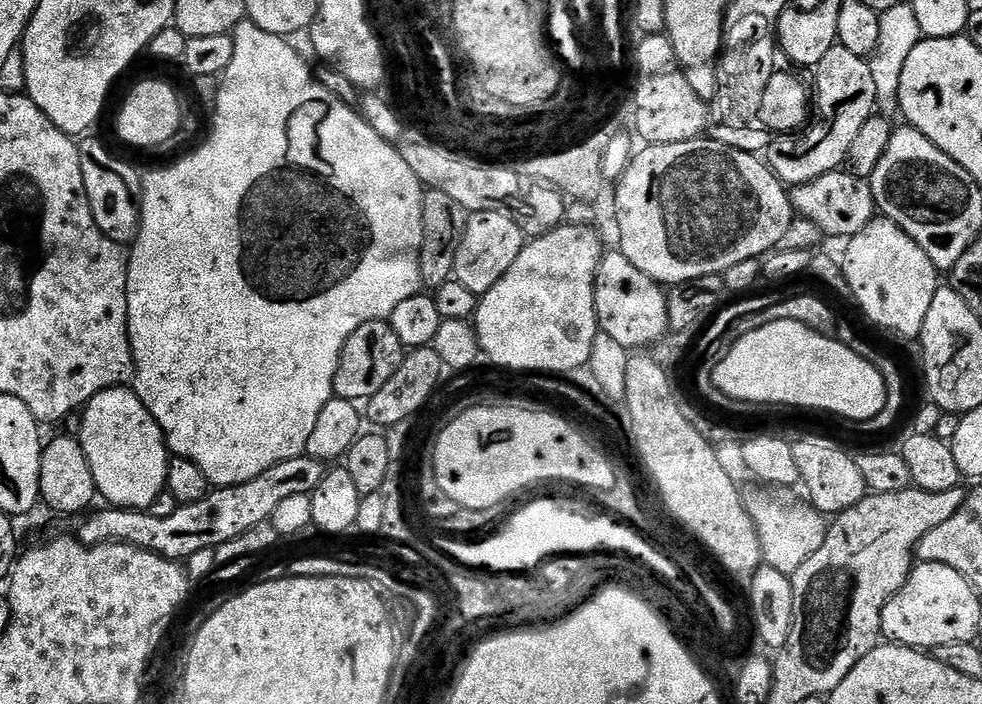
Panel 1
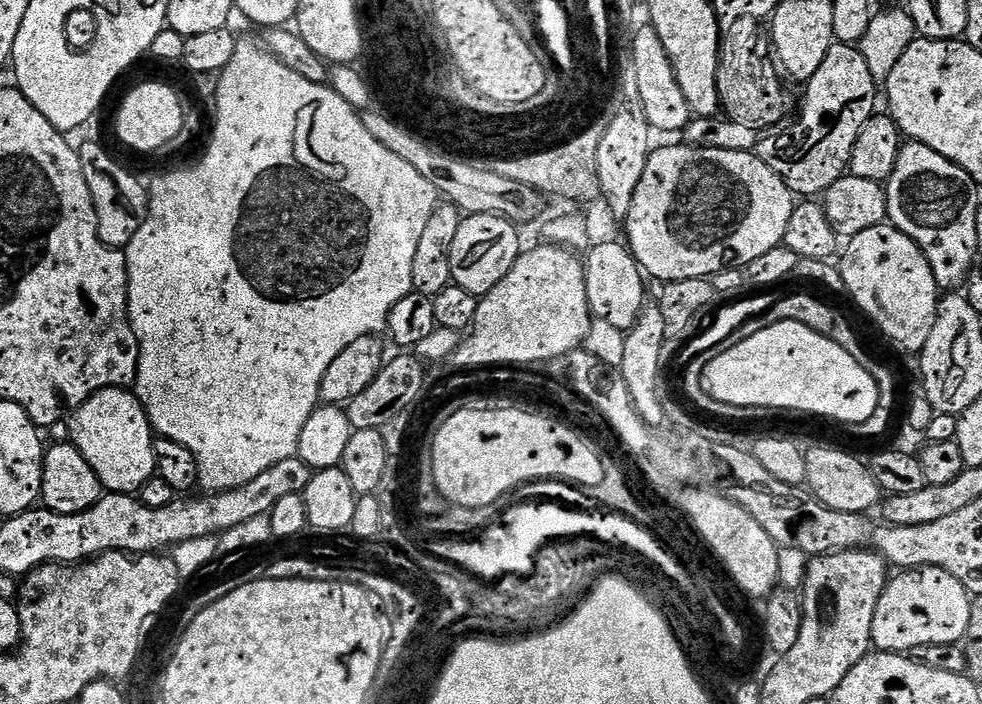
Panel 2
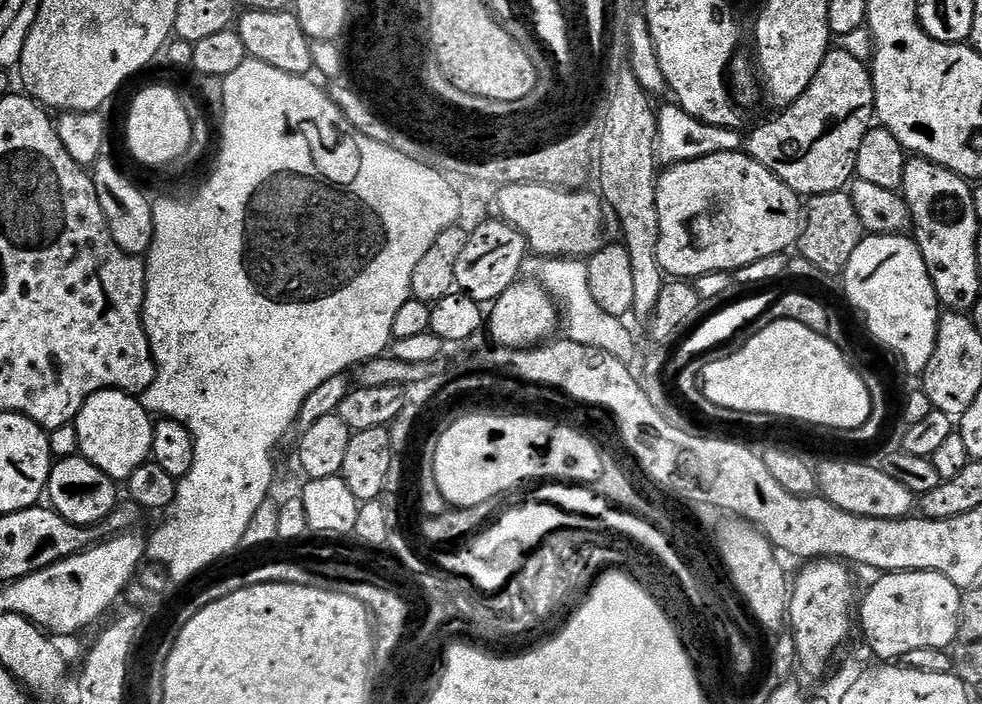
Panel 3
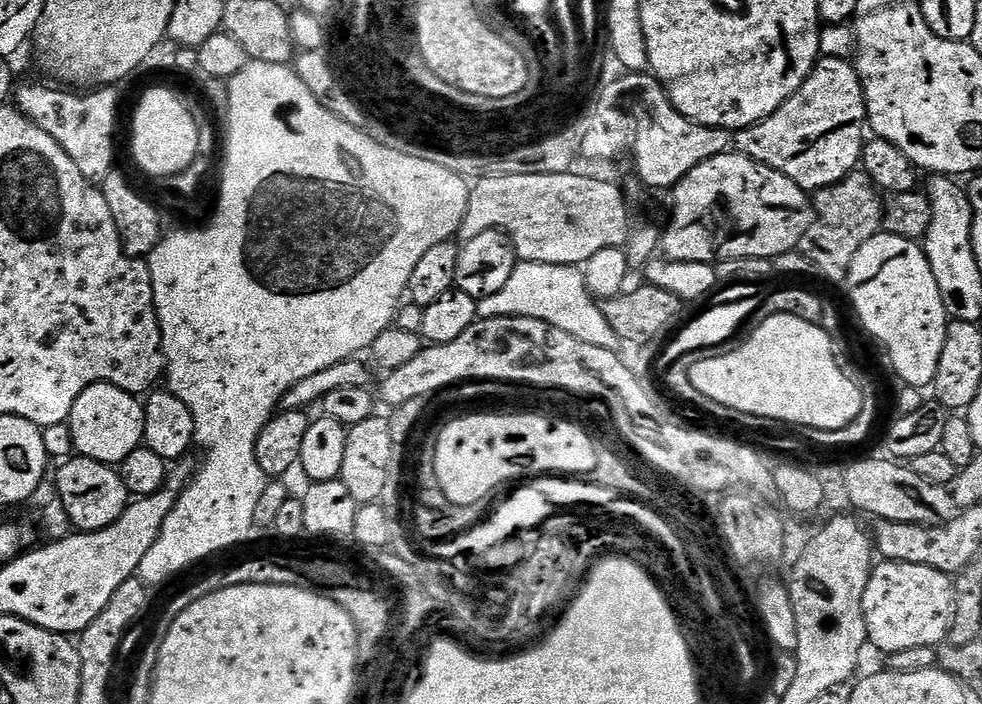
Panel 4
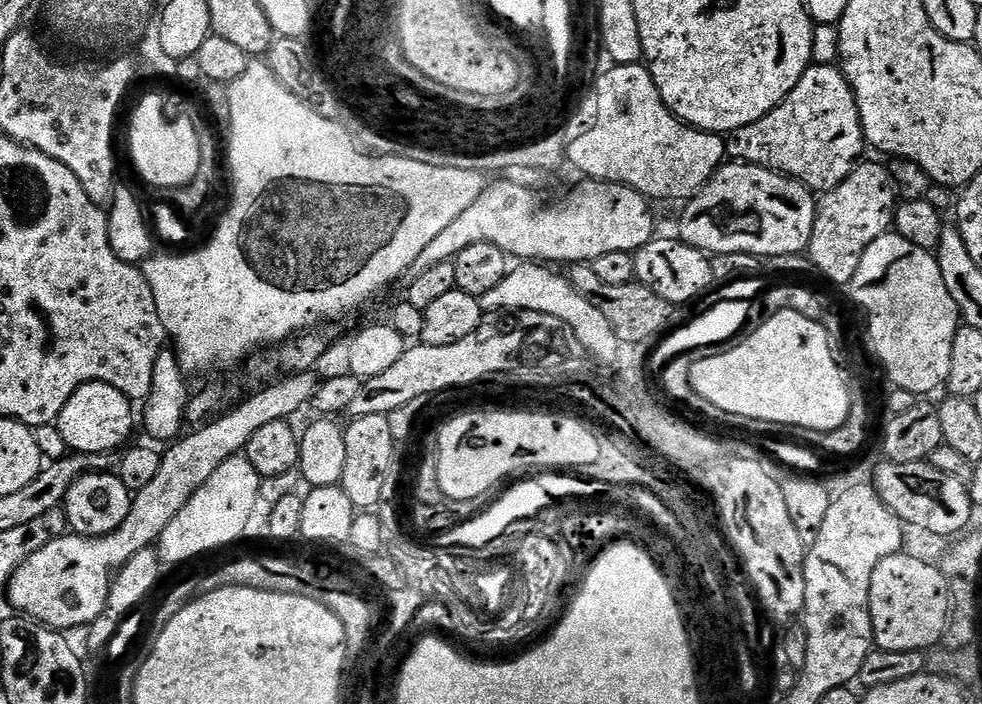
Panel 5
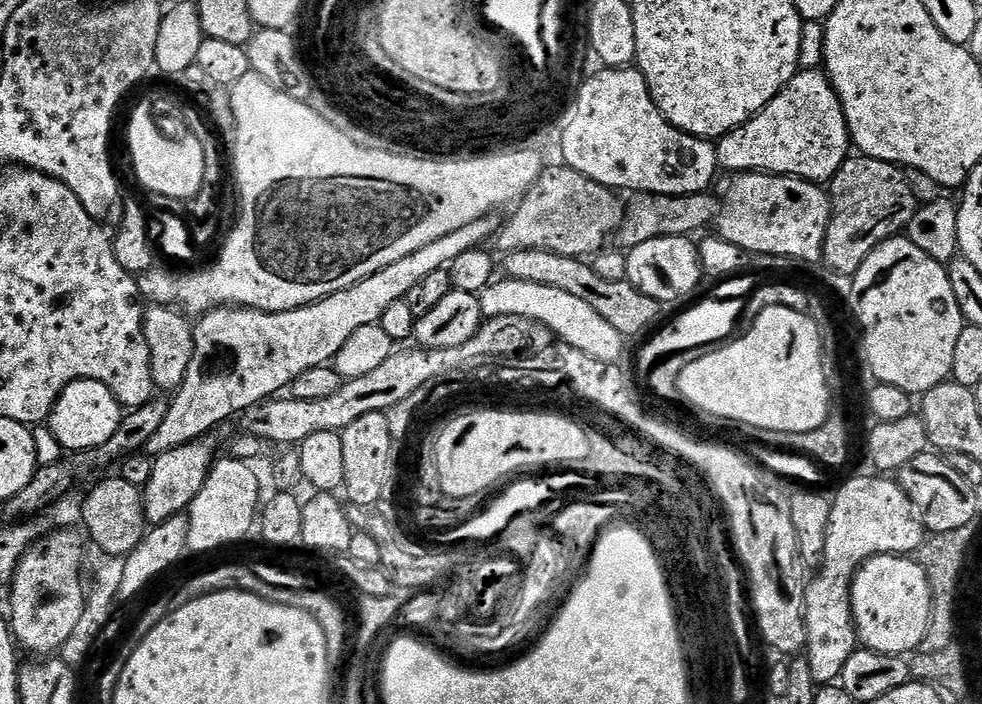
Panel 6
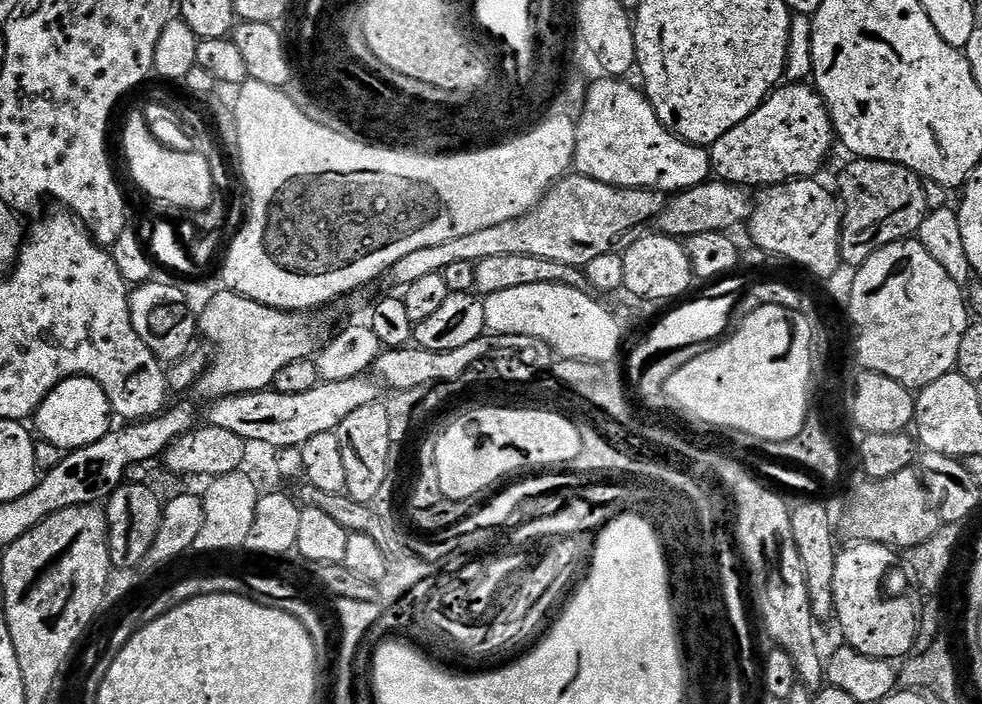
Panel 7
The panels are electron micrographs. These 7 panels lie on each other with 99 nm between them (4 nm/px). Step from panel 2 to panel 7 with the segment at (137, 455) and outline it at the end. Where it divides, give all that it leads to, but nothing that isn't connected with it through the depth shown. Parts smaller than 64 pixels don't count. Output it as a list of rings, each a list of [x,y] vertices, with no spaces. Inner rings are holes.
[[[72,376],[54,386],[50,394],[46,394],[34,417],[34,432],[39,439],[62,450],[71,450],[98,442],[98,438],[102,438],[113,427],[112,420],[114,421],[114,413],[106,398],[106,390],[102,390],[102,386],[90,378]]]

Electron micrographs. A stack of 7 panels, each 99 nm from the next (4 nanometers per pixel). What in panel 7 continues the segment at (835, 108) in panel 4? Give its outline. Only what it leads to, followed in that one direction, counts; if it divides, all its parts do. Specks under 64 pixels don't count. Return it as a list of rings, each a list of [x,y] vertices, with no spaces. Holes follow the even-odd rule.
[[[788,82],[769,92],[750,118],[726,130],[726,134],[710,146],[712,172],[717,180],[749,189],[812,178],[823,166],[832,140],[834,144],[832,115],[820,93],[811,83]]]

